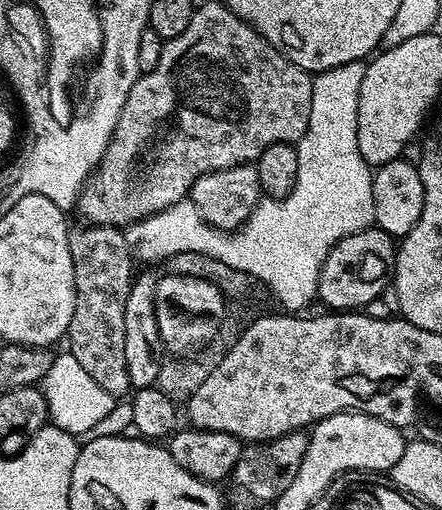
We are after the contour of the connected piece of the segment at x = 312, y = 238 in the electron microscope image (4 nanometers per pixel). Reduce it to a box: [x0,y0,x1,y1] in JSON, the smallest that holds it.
[145,61,374,311]

